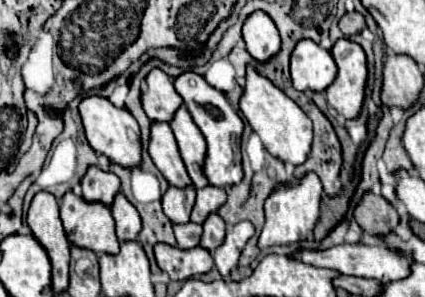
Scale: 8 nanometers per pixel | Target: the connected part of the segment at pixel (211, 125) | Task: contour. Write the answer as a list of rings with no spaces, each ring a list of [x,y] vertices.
[[[185,71],[179,77],[173,79],[175,91],[183,97],[185,107],[189,109],[195,125],[201,129],[205,141],[207,141],[207,155],[203,161],[203,175],[211,185],[217,187],[229,187],[241,181],[243,169],[241,169],[241,151],[239,151],[239,137],[243,133],[243,121],[235,113],[235,109],[229,105],[223,91],[211,87],[199,73]]]

